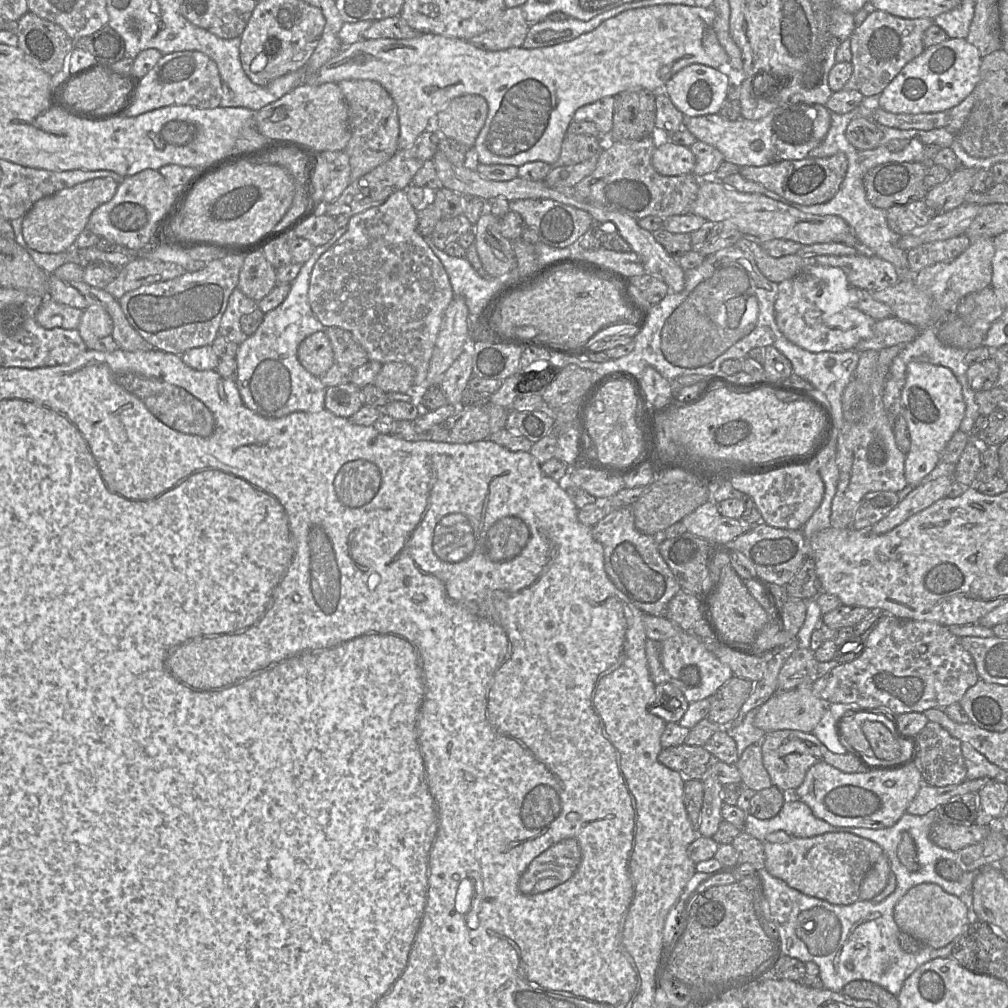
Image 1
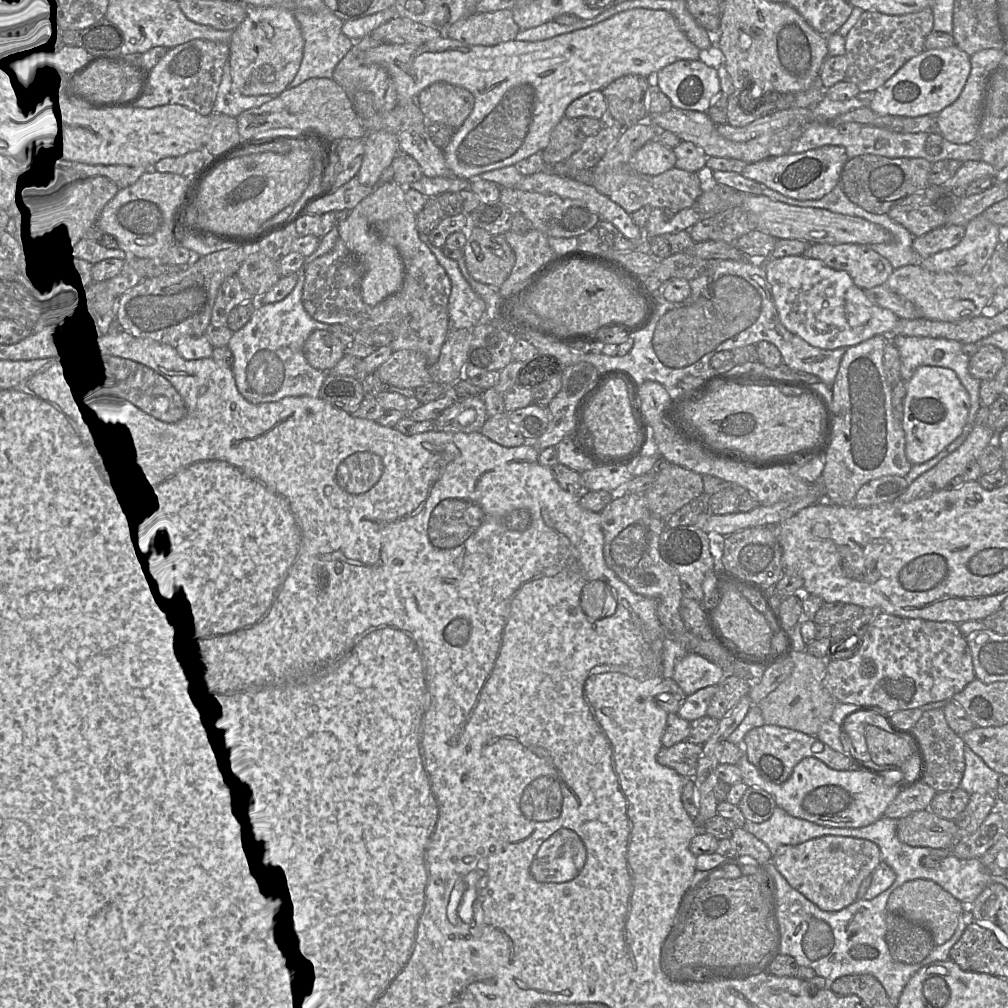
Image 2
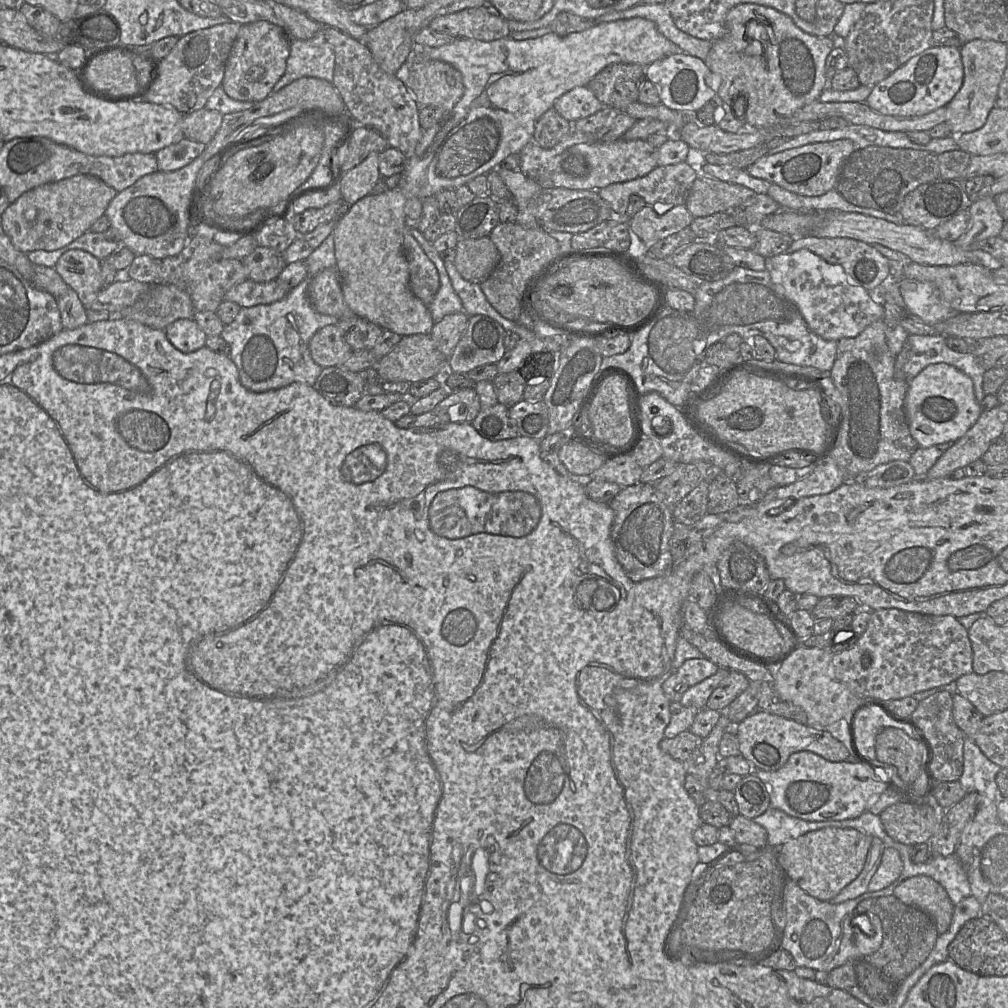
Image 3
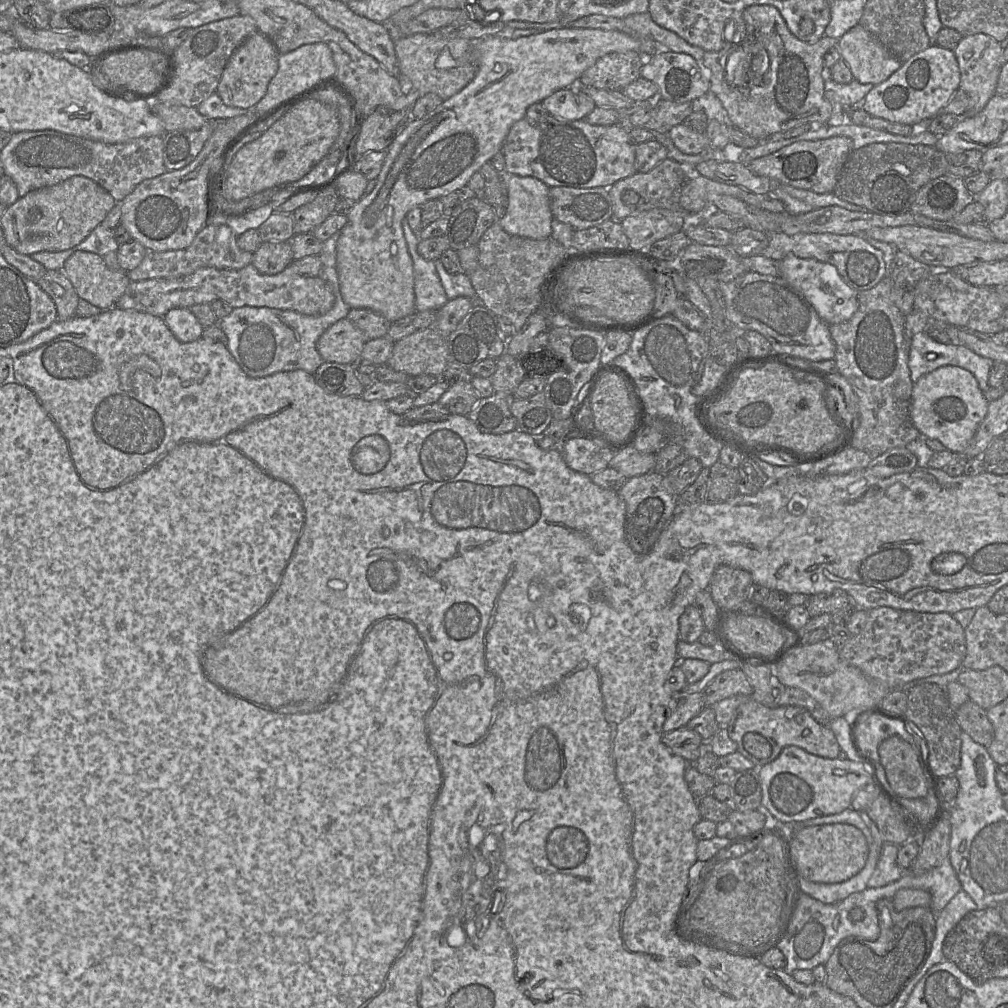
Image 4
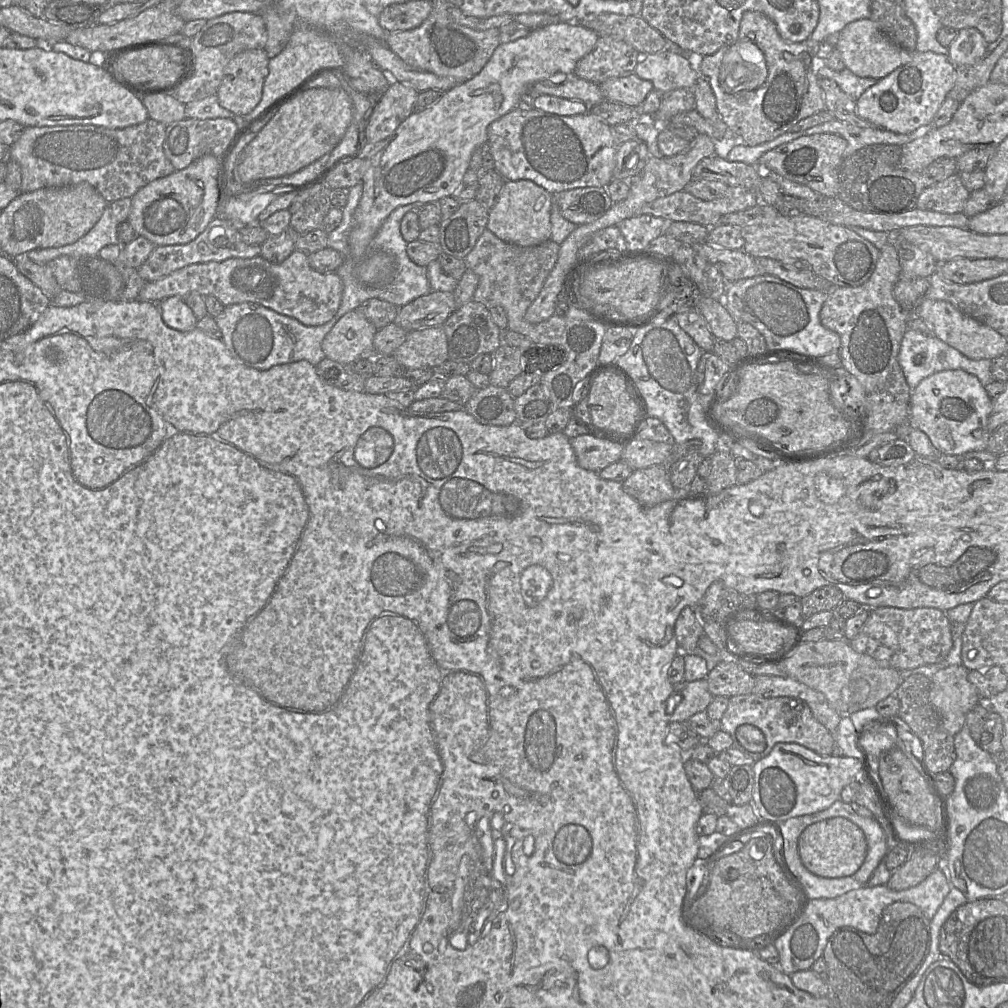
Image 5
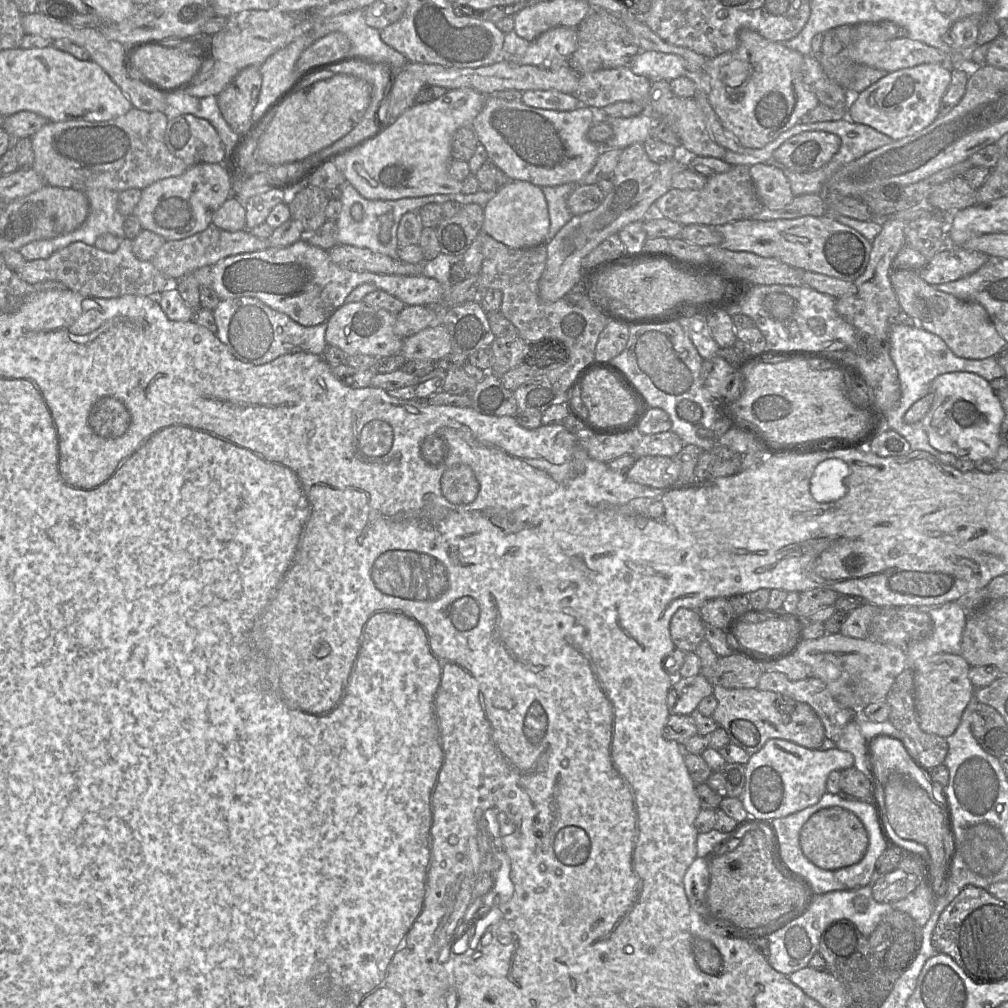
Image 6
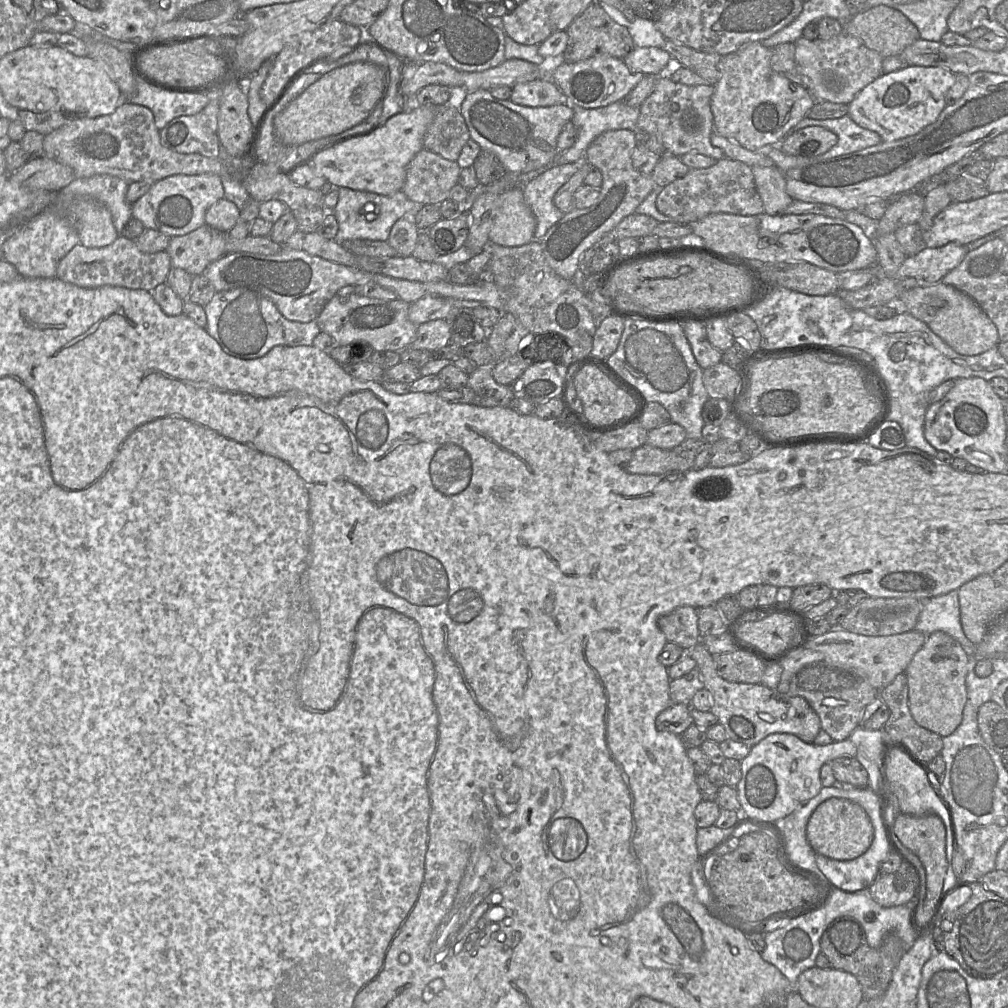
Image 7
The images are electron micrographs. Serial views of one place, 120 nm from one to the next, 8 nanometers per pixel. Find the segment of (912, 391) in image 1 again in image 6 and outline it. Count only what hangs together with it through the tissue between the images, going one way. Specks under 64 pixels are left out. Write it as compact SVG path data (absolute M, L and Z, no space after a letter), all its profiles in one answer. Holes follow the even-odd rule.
M951 372L937 376L930 385L933 403L922 419L930 445L957 458L992 460L1001 445L1000 427L1005 416L1001 400L984 378L970 372Z

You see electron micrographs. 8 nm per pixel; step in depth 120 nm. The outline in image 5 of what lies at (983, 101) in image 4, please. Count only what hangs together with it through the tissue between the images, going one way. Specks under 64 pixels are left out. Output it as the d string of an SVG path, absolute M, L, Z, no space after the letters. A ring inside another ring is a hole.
M963 28L948 47L948 57L955 68L973 65L986 56L987 45L983 35L976 28Z

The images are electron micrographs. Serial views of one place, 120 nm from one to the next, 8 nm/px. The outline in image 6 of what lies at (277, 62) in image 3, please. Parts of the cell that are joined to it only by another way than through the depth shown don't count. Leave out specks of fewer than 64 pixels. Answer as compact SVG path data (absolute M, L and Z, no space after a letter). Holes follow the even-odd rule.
M249 66L217 95L221 114L237 135L245 131L253 120L252 112L258 103L261 86L260 67Z

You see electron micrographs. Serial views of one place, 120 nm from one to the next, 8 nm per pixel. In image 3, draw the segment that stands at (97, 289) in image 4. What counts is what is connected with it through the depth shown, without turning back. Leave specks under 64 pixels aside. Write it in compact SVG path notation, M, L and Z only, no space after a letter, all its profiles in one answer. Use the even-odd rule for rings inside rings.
M81 249L64 253L55 266L65 283L73 289L83 305L89 305L103 289L102 261Z

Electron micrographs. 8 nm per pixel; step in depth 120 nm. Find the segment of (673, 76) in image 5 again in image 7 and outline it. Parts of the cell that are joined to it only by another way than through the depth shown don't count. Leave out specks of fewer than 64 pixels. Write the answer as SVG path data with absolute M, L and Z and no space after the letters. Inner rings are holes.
M634 47L623 59L631 73L658 76L670 74L680 66L669 52L659 47Z

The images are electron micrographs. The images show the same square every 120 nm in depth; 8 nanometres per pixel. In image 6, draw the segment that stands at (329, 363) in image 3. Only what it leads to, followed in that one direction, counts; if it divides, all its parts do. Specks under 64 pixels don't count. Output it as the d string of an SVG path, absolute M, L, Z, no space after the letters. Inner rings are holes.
M363 301L344 303L326 322L326 344L338 347L348 356L362 354L380 358L396 355L401 352L404 340L394 333L396 316Z

